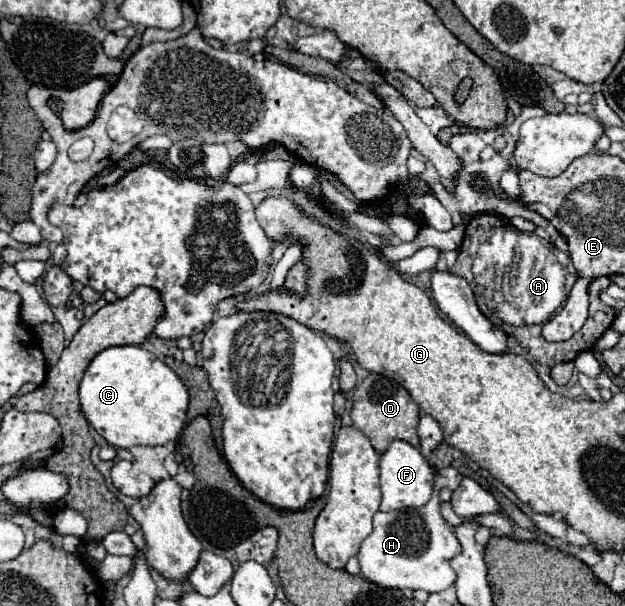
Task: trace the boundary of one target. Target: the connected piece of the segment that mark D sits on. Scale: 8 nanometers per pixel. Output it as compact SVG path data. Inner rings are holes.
M369 374L361 386L355 390L353 394L353 410L351 410L351 418L353 418L353 426L359 428L373 444L373 448L383 454L387 450L387 446L393 440L403 440L409 442L411 446L419 448L419 436L417 436L417 424L419 424L419 406L413 402L413 398L409 396L409 392L379 374Z

